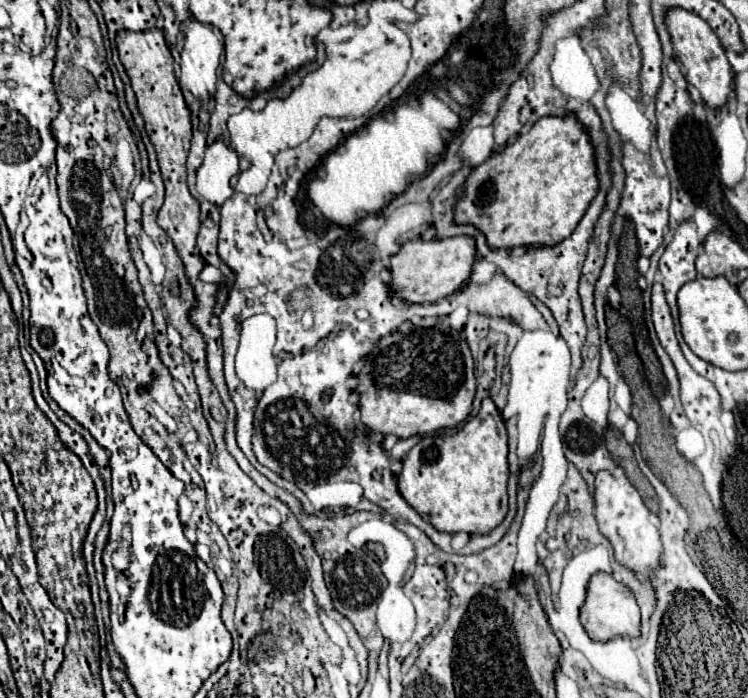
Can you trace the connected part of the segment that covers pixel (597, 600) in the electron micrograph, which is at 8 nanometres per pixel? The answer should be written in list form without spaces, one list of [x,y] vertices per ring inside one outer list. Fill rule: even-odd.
[[[600,572],[600,574],[592,576],[592,580],[588,584],[586,602],[580,608],[580,612],[582,612],[582,616],[580,616],[582,626],[594,642],[606,642],[616,636],[624,636],[624,638],[640,636],[640,608],[636,604],[636,598],[626,584],[616,582],[610,574]]]

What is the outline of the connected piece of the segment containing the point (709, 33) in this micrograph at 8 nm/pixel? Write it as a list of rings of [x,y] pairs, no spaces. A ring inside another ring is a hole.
[[[674,8],[668,12],[666,16],[666,24],[674,42],[674,48],[678,52],[678,58],[682,62],[682,70],[684,70],[684,78],[688,80],[688,84],[692,84],[702,100],[710,106],[710,108],[724,108],[728,104],[728,96],[730,96],[730,88],[732,88],[732,66],[726,58],[724,46],[720,44],[716,32],[696,14],[686,12],[682,8]]]

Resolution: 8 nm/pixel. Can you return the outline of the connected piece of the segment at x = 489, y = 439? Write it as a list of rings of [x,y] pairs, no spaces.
[[[490,398],[482,400],[482,408],[476,418],[470,418],[454,434],[430,434],[424,436],[402,460],[402,472],[398,474],[398,490],[404,500],[436,530],[440,532],[468,532],[486,534],[496,528],[508,512],[508,434],[504,418]]]

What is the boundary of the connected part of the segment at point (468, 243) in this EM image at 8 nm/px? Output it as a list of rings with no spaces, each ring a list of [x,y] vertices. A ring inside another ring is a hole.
[[[454,236],[444,240],[410,240],[396,256],[390,258],[390,274],[394,286],[400,288],[400,296],[408,302],[436,302],[456,292],[472,272],[476,262],[476,240],[470,236]]]

